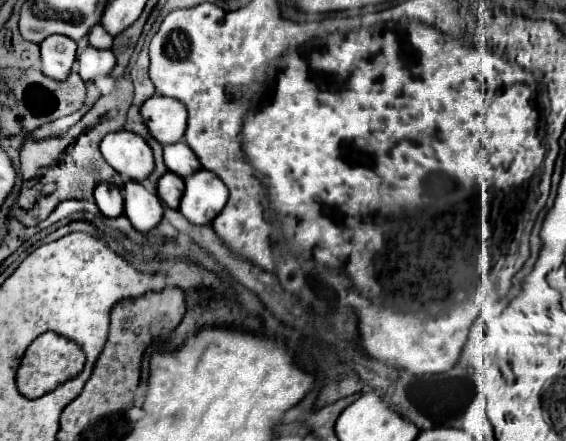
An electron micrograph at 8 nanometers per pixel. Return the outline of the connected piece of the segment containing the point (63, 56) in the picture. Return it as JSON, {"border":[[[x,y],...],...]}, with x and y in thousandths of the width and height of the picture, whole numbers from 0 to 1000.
{"border":[[[85,82],[71,95],[74,163],[88,177],[113,181],[127,163],[134,136],[134,95],[120,82]]]}

